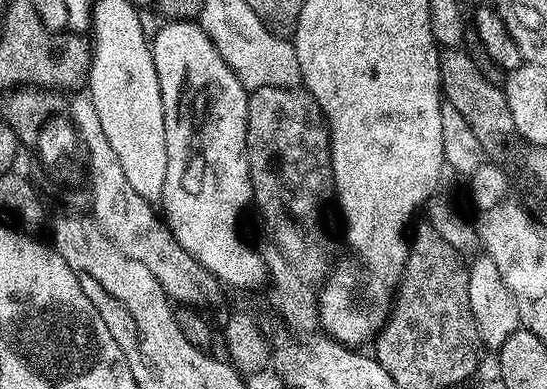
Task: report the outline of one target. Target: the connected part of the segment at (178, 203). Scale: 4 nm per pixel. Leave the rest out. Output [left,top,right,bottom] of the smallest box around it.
[152,21,268,287]

